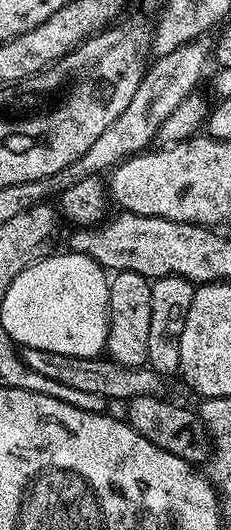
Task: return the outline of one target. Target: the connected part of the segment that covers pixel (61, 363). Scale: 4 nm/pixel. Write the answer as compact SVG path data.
M23 347L19 351L20 359L33 372L38 372L41 376L47 376L50 380L58 380L62 384L70 384L70 388L79 388L81 392L98 392L98 396L115 400L127 400L146 396L147 394L161 393L161 375L147 365L143 366L123 366L113 362L107 356L99 358L79 358L78 356L62 356L53 350L43 350L42 348Z

